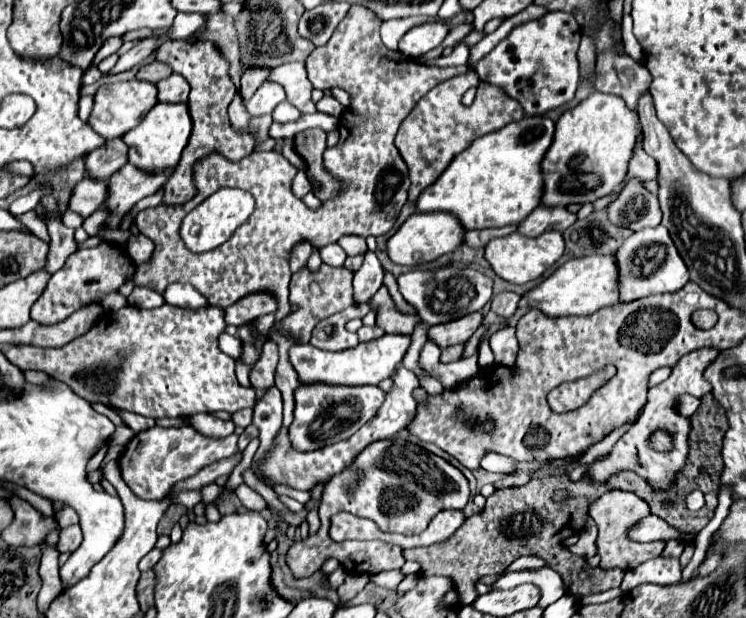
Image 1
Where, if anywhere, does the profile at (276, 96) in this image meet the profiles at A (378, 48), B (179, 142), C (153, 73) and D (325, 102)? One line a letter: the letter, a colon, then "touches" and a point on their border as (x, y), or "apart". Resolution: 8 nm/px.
A: apart
B: apart
C: apart
D: apart

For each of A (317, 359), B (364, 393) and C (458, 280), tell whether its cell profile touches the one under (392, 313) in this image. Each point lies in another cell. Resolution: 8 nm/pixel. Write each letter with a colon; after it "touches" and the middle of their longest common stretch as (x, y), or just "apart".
A: touches (398, 334)
B: apart
C: touches (419, 315)

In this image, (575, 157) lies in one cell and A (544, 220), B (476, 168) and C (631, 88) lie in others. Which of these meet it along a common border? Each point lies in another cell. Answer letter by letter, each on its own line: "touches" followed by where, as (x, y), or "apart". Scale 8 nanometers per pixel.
A: touches (552, 206)
B: touches (540, 163)
C: touches (620, 98)

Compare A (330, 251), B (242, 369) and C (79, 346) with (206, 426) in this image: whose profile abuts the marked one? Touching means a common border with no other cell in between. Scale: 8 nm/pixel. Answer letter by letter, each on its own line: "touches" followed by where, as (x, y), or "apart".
A: apart
B: apart
C: touches (198, 413)

